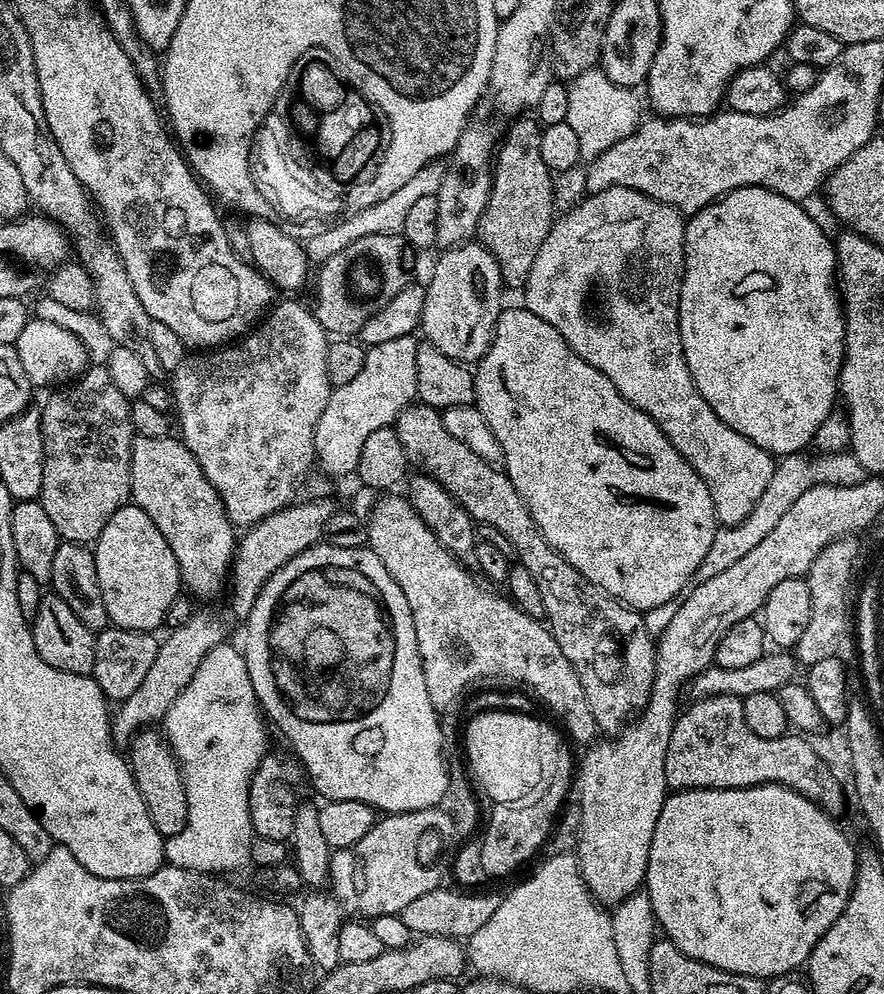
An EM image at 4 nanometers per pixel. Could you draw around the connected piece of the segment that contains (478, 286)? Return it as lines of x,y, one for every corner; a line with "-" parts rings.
479,242
461,244
458,248
450,248
439,253
440,261
432,268
432,277
426,280
424,293
426,302
422,306
422,318
419,331
424,332
423,339
427,343
438,346
442,354
461,362
476,362
488,349
492,340
492,332
502,311
500,292
505,291
504,279
500,277
498,262

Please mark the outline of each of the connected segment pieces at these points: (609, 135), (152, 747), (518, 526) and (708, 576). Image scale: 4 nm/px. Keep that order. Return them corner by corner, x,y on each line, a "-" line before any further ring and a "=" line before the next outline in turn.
599,66
586,70
582,78
568,84
570,110
566,110
566,123
578,137
581,161
597,160
603,152
632,135
642,123
640,100
631,88
623,88
606,78
=
156,730
137,732
130,742
131,748
132,777
138,786
138,794
142,794
142,802
146,802
146,810
150,814
150,822
154,822
154,830
158,830
158,834
165,838
178,834
178,830
186,826
188,803
184,789
184,776
172,754
172,749
162,739
161,733
=
413,402
400,411
394,427
402,442
402,450
406,450
408,463
413,469
420,468
416,470
436,480
468,511
477,525
494,526
494,530
502,530
502,534
510,538
519,567
530,570
530,574
534,574
534,582
538,582
542,606
546,606
547,627
558,642
562,654
566,654
570,666
574,666
578,682
582,682
582,690
586,694
586,702
590,702
597,729
604,731
605,728
608,731
605,733
615,733
629,717
647,708
652,683
656,677
656,650
653,633
646,630
643,615
608,596
601,588
591,584
582,573
574,570
574,566
570,566
570,562
566,562
566,558
548,543
542,530
534,522
530,510
522,502
518,490
514,490
508,480
508,473
487,464
482,458
478,458
478,454
474,454
474,450
470,450
470,446
466,446
466,442
454,438
454,434
446,430
443,415
437,409
428,404
=
824,450
816,454
820,456
808,455
793,454
779,457
774,474
770,478
770,486
766,486
766,490
762,492
762,498
758,498
754,510
742,523
724,526
717,531
714,542
710,542
710,550
706,550
706,558
702,558
696,571
694,577
696,584
710,582
716,574
722,574
722,570
726,570
728,566
734,566
734,562
738,562
738,558
746,558
746,554
750,554
750,550
754,550
754,546
758,546
758,542
762,542
762,538
766,538
766,534
770,534
770,530
774,530
774,526
778,526
782,514
786,514
786,510
790,510
790,506
794,506
794,502
798,502
798,498
802,498
802,494
806,494
806,490
827,484
830,486
854,486
863,483
866,479
864,468
851,451

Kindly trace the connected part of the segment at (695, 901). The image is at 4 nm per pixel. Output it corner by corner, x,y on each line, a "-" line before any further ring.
759,784
753,788
685,788
665,795
664,805
658,814
658,826
654,826
654,838
650,842
650,858
643,882
659,931
674,946
678,946
682,954
718,970
761,978
795,973
792,971
807,961
822,934
826,934
826,930
834,926
838,914
842,914
852,893
852,884
856,881
858,848
848,841
847,834
832,820
835,819
813,800
808,800
793,788
783,788
780,784

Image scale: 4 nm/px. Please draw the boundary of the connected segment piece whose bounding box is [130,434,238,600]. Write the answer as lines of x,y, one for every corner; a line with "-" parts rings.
167,434
137,435
133,439
130,500
146,510
146,514
150,514
150,522
162,530
162,538
166,538
170,550
174,550
183,587
193,597
212,600
223,588
225,591
229,583
238,532
224,509
218,490
214,490
206,474
202,474
202,466
196,464
184,443
171,438

